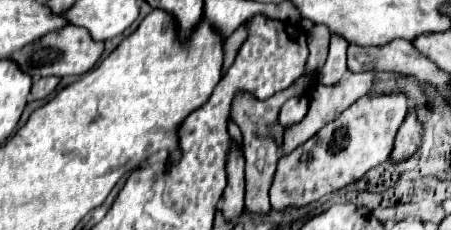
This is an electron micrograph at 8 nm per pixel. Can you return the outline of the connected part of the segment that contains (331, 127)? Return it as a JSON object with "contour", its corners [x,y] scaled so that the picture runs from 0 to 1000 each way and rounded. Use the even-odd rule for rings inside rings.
{"contour":[[[809,413],[787,439],[774,474],[756,491],[756,517],[721,543],[698,596],[659,639],[645,674],[623,683],[614,752],[605,770],[596,857],[610,917],[632,917],[641,900],[676,900],[707,874],[716,848],[769,813],[796,787],[814,743],[845,717],[876,613],[876,578],[902,500],[902,413]]]}

